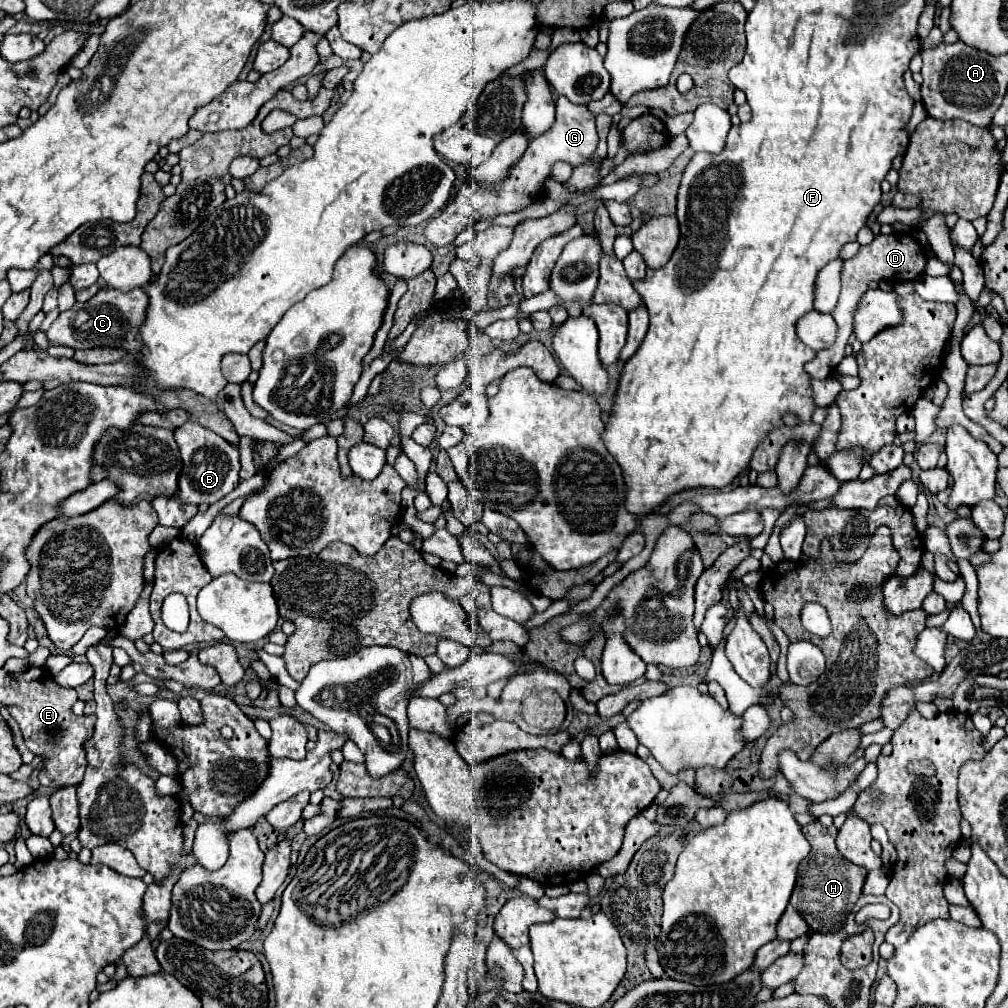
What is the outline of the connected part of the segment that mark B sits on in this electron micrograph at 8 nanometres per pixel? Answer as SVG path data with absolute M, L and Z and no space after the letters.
M184 423L174 431L176 443L180 447L182 455L182 473L180 473L180 495L178 499L182 503L194 503L194 505L212 505L220 501L224 495L228 495L236 485L238 485L238 471L240 471L240 461L238 461L238 449L218 437L216 433L202 429L196 423Z

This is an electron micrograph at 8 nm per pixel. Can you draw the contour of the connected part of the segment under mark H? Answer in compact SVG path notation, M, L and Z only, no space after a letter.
M812 821L802 827L802 833L808 839L812 849L810 849L810 855L798 865L798 881L790 897L790 905L794 905L802 913L810 929L818 933L838 931L838 927L842 925L842 919L850 913L850 909L862 895L862 885L868 871L864 867L850 863L838 853L834 843L838 829L834 825L822 827L820 821Z

